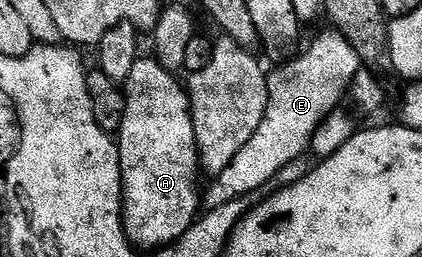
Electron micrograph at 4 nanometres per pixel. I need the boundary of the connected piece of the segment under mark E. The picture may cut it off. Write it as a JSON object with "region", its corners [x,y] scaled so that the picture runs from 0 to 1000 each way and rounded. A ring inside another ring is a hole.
{"region":[[[780,113],[758,132],[723,198],[709,202],[694,230],[675,249],[647,265],[633,296],[633,416],[623,444],[621,482],[592,545],[583,549],[562,607],[521,681],[491,716],[479,759],[479,790],[495,821],[517,813],[517,798],[531,798],[538,782],[562,778],[564,767],[604,755],[604,747],[645,696],[668,650],[713,615],[735,572],[742,521],[756,482],[789,432],[808,412],[808,385],[822,374],[841,296],[858,265],[853,214],[813,132],[794,113]]]}

